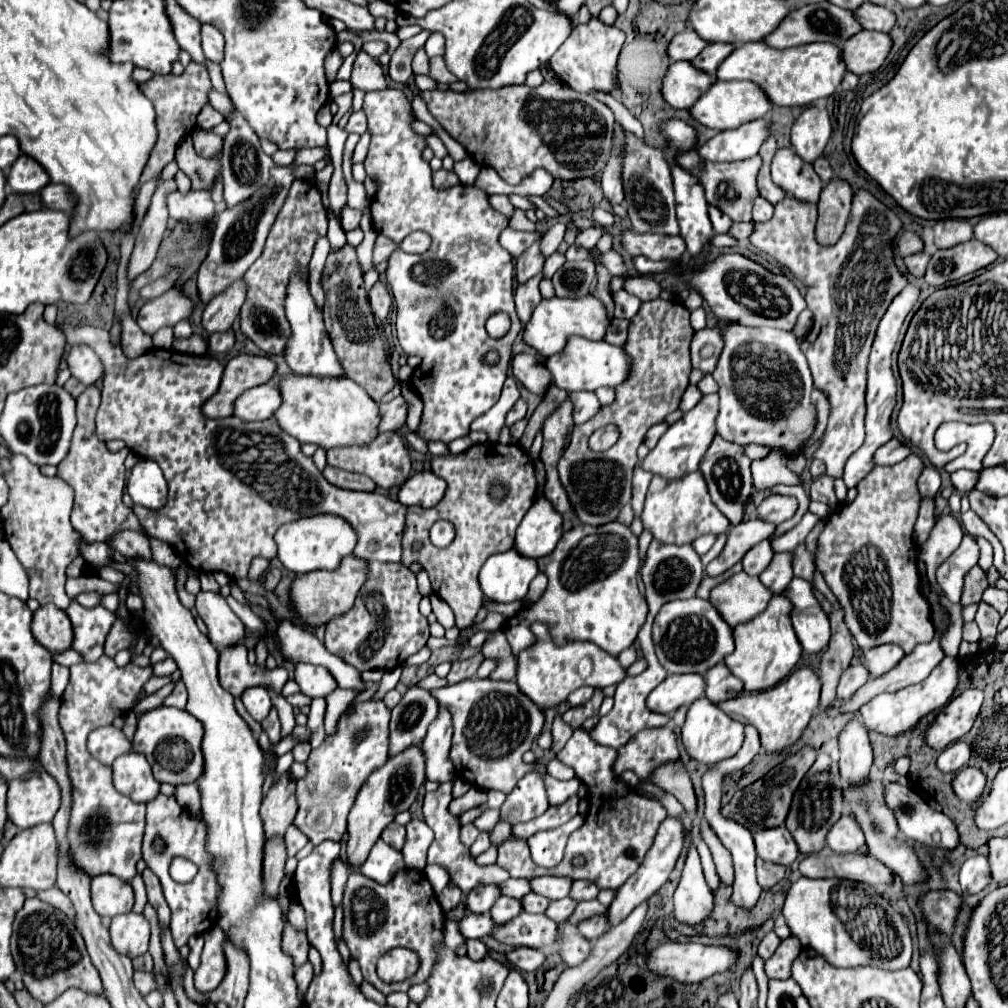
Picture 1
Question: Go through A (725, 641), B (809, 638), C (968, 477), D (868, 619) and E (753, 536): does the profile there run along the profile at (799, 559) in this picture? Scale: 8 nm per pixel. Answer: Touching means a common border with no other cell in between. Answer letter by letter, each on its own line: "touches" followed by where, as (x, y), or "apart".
A: apart
B: touches (803, 578)
C: apart
D: touches (815, 562)
E: apart

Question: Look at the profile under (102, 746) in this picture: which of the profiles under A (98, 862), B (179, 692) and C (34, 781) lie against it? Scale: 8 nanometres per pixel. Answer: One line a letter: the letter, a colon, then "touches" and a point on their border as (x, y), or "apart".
A: touches (87, 748)
B: apart
C: apart

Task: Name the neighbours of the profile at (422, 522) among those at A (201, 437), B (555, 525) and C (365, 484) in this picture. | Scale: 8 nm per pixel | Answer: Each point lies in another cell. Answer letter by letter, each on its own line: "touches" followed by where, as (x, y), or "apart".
A: touches (401, 536)
B: touches (521, 522)
C: apart

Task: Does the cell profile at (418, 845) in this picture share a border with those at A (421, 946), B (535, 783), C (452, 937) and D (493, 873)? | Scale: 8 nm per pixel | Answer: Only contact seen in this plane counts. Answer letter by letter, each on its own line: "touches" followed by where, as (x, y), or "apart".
A: touches (414, 868)
B: apart
C: apart
D: touches (432, 837)

